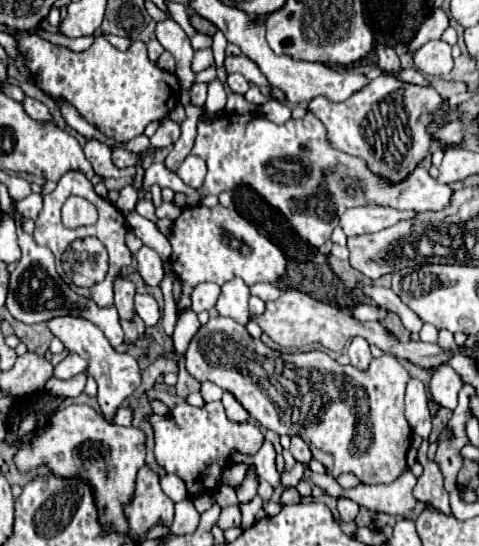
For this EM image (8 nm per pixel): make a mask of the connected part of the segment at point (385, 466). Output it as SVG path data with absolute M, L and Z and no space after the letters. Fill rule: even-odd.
M215 316L215 318L211 318L211 320L207 322L207 326L201 326L199 332L195 334L195 338L191 340L189 350L185 352L185 368L187 368L187 372L189 372L193 378L197 378L199 382L209 380L209 382L215 382L217 386L221 386L223 390L231 392L231 394L243 404L243 408L251 414L251 418L255 418L263 427L275 431L280 436L293 436L293 434L297 434L297 436L301 436L305 442L309 442L311 448L321 450L325 456L329 456L329 468L337 466L337 476L343 474L343 472L353 472L353 474L361 480L361 484L389 484L389 482L397 480L403 472L409 470L409 464L407 464L407 450L409 450L409 446L411 446L411 426L409 426L409 422L405 420L405 414L403 414L403 412L405 412L403 394L405 394L405 384L407 384L407 380L409 380L409 374L407 374L407 370L403 368L403 364L401 364L393 354L383 354L381 358L373 358L369 370L357 370L357 368L351 366L351 364L349 364L349 366L341 366L341 364L337 364L337 360L333 360L333 358L327 356L325 352L281 354L281 352L273 352L271 348L267 348L261 340L251 338L249 332L245 330L245 326L239 326L235 320L223 318L223 316ZM213 336L223 336L223 340L227 340L227 342L221 342L221 344L215 342L215 344L213 344Z

